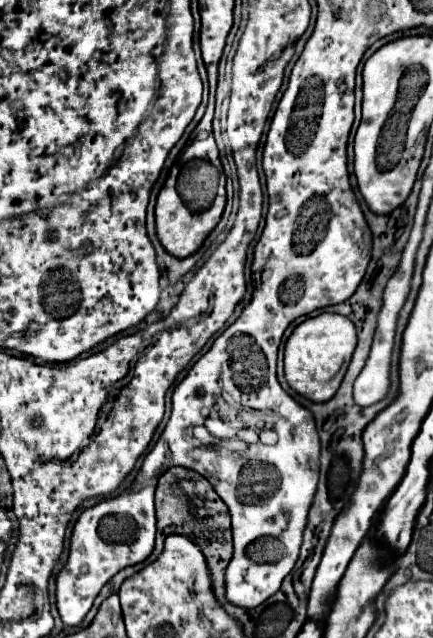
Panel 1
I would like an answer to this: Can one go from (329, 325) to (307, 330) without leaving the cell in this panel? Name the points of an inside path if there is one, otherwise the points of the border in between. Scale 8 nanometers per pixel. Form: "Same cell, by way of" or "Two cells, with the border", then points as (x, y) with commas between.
Same cell, by way of (318, 327)

